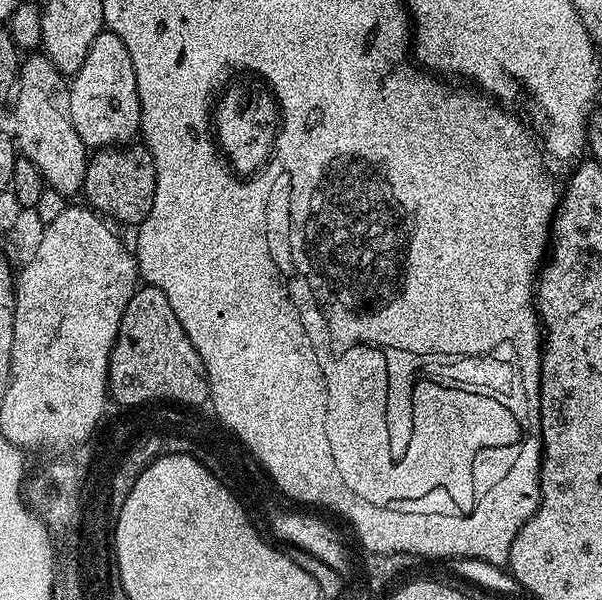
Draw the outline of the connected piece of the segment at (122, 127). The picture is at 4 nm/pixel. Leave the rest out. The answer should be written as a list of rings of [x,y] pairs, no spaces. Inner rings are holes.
[[[108,29],[92,40],[80,72],[69,79],[70,115],[80,140],[88,148],[105,148],[130,144],[139,137],[140,96],[136,92],[136,68],[132,68],[132,56],[124,48],[124,40]]]

